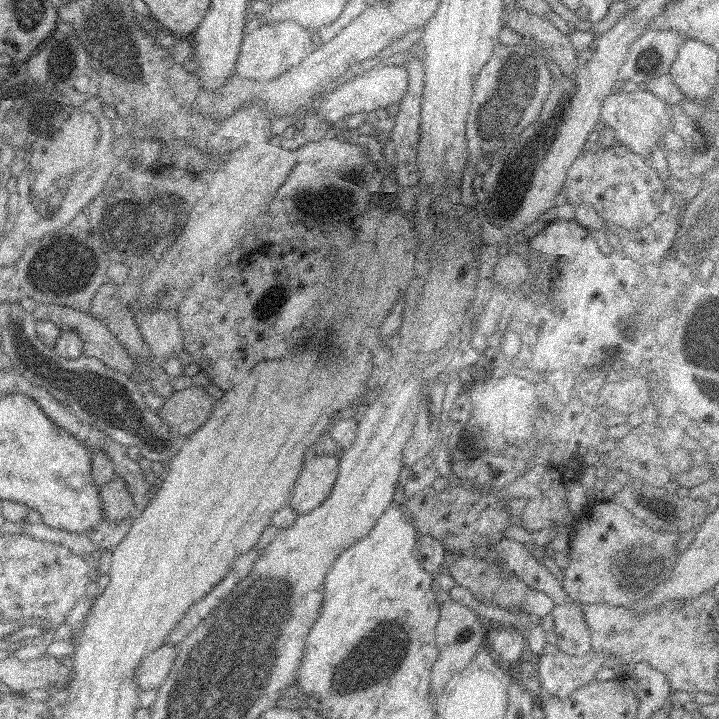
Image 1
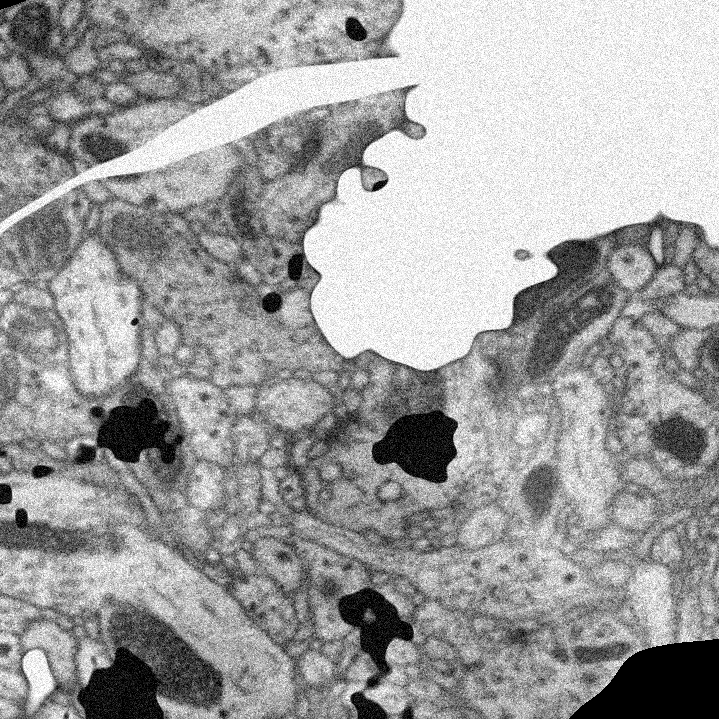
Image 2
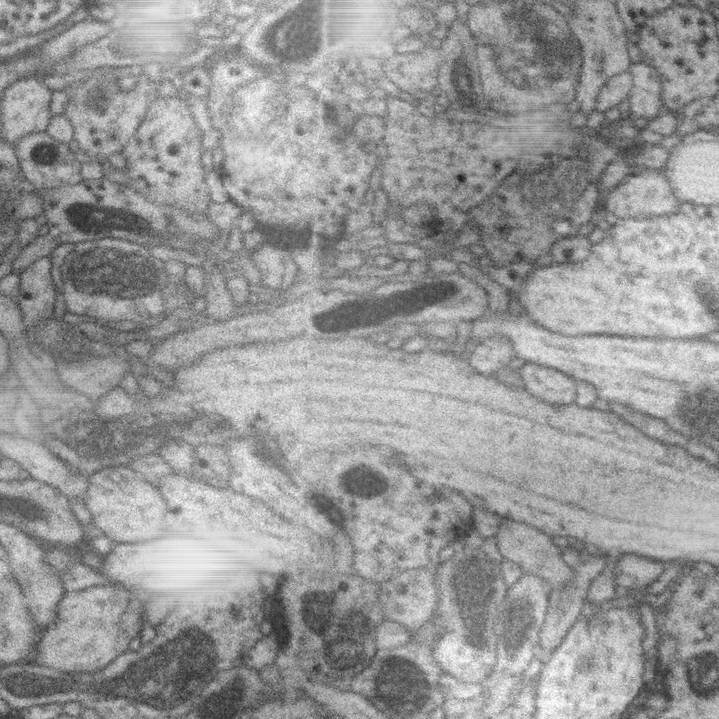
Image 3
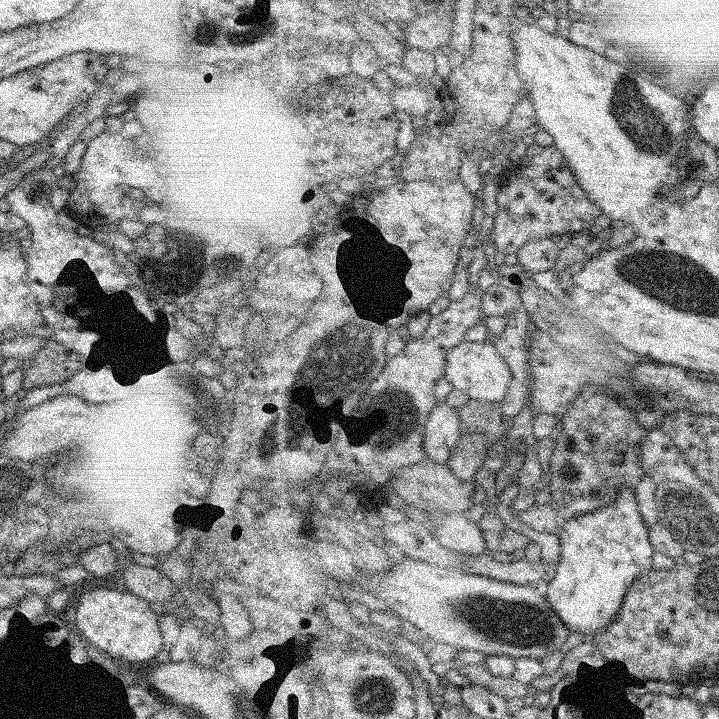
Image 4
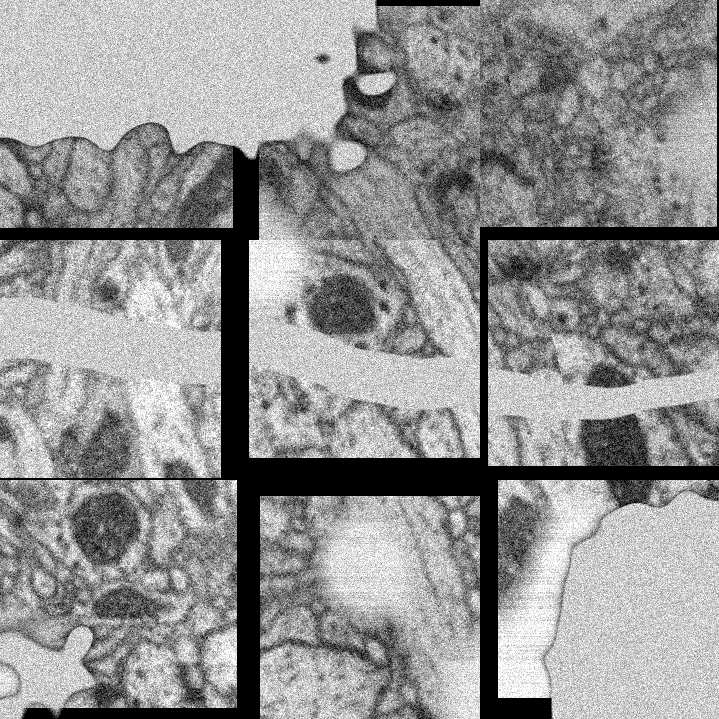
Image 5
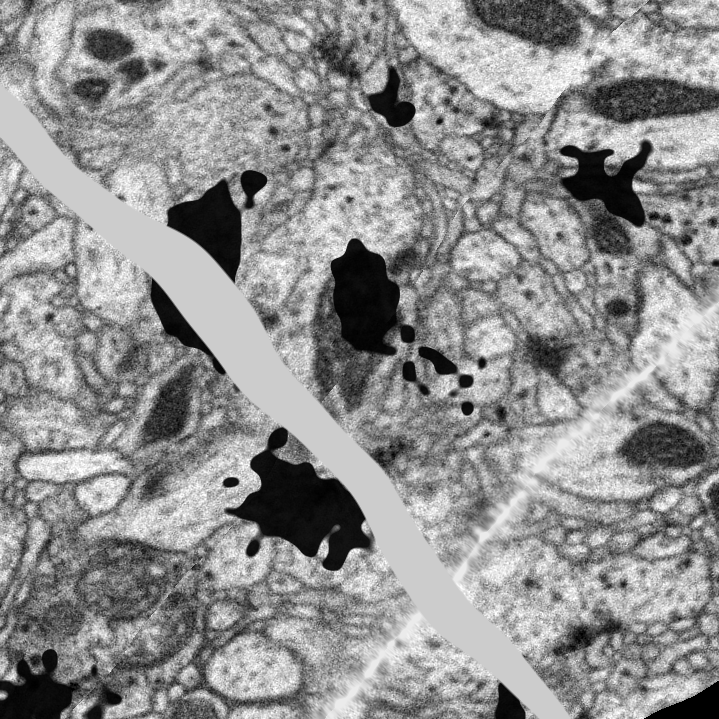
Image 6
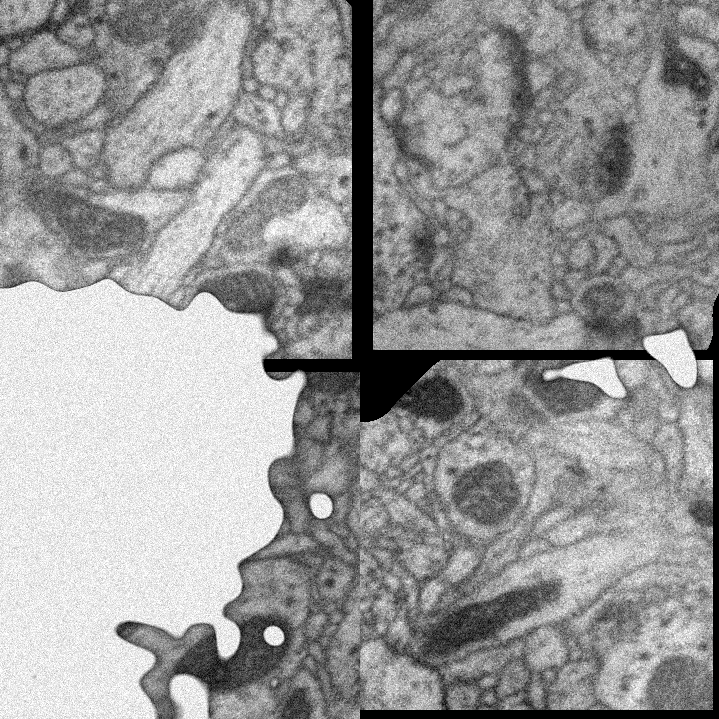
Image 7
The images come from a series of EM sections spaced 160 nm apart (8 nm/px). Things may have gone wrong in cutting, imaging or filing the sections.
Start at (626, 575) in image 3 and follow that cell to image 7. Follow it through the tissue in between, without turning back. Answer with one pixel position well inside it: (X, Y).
(461, 701)

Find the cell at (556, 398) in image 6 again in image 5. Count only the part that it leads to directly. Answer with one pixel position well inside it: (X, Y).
(272, 520)

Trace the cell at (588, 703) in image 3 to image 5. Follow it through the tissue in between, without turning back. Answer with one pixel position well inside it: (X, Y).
(293, 686)

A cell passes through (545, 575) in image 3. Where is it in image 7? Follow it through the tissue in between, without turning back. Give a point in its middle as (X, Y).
(570, 693)

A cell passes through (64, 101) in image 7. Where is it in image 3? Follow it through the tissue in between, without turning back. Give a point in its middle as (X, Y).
(127, 509)

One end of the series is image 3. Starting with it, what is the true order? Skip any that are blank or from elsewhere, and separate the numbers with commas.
3, 1, 5, 7, 4, 6, 2

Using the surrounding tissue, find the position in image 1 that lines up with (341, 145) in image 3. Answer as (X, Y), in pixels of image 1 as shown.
(599, 359)

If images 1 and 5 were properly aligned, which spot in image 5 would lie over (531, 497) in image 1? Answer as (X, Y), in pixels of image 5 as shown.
(564, 198)

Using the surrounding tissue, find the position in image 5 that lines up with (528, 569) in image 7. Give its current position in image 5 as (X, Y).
(182, 494)

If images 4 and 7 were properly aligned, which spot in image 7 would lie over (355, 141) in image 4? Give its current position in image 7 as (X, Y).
(561, 152)

